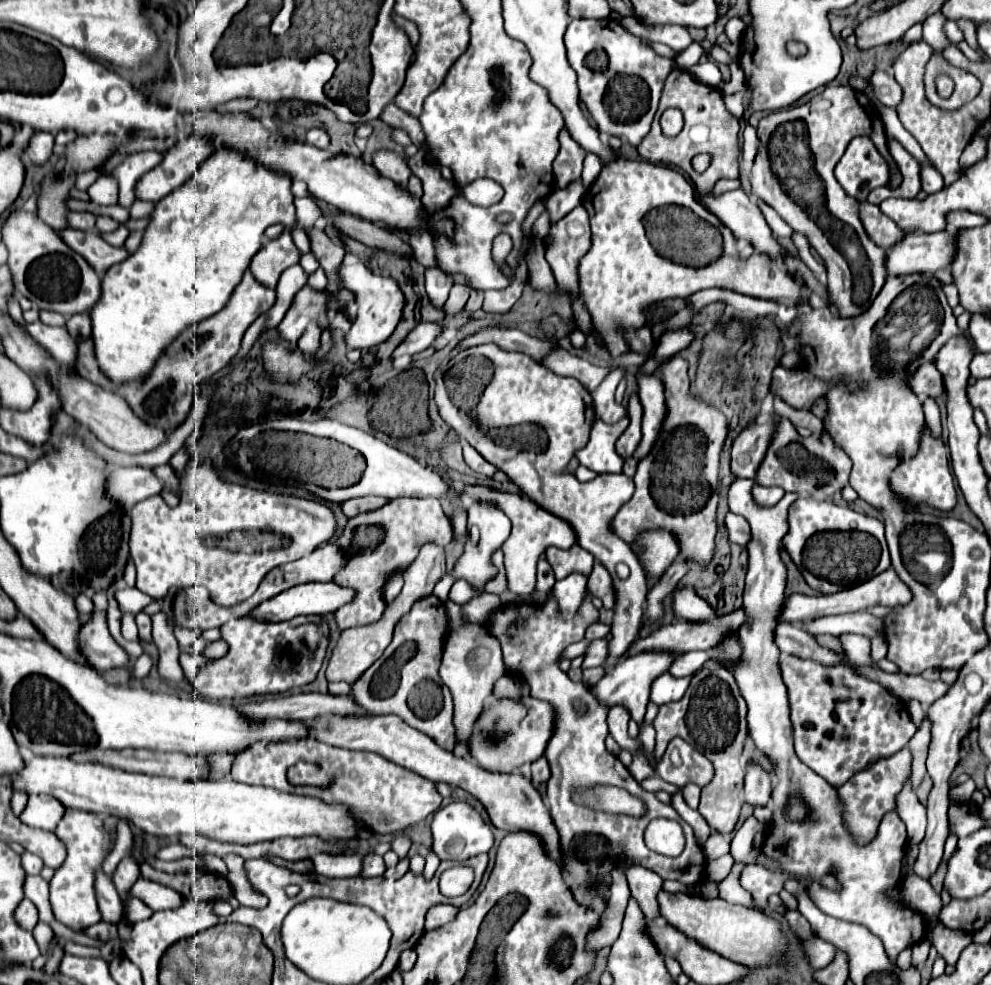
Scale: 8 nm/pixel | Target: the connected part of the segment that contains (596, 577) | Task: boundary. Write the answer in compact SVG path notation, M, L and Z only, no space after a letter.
M595 566L593 568L593 572L589 576L589 582L587 582L587 590L591 592L591 596L601 598L603 608L613 610L613 606L615 606L615 594L613 594L611 576L605 570L605 566Z

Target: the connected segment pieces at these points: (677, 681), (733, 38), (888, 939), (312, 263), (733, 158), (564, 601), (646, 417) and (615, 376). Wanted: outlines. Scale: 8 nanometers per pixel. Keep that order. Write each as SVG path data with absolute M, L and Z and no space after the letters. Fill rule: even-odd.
M669 672L661 674L651 684L651 700L657 706L661 706L665 702L673 702L673 700L683 698L683 694L685 694L685 690L689 686L689 680L691 680L691 676L687 676L687 678L673 678Z
M736 18L736 20L728 20L726 23L725 33L730 42L740 43L740 37L746 27L747 24L745 24L740 18Z
M735 480L731 484L731 488L729 488L729 508L731 508L733 514L743 516L751 524L752 536L751 542L747 545L749 572L747 572L747 584L745 584L745 594L743 594L745 622L739 628L739 638L743 640L743 666L739 664L739 668L729 668L729 670L735 674L735 680L737 680L739 688L741 688L741 692L743 692L743 698L745 698L747 706L749 706L749 712L747 712L749 736L753 738L757 750L763 756L767 756L767 760L771 762L771 772L777 778L777 784L775 784L773 796L771 796L773 804L775 804L773 806L773 826L769 826L769 830L765 832L765 842L761 846L761 852L767 858L779 862L781 874L769 870L763 864L751 864L741 874L741 886L751 894L751 898L757 904L767 904L769 896L771 894L779 894L787 880L801 878L799 882L807 888L809 898L813 900L813 904L823 914L839 918L839 920L845 920L845 922L857 922L857 924L869 928L873 934L877 934L883 940L883 946L885 946L885 952L887 952L889 960L895 962L901 950L913 946L917 940L921 940L925 936L925 918L919 912L899 904L895 898L891 898L887 894L887 890L899 886L901 880L903 880L903 876L901 876L901 860L905 856L907 842L899 842L899 838L905 838L905 836L899 836L899 816L897 816L897 812L887 812L880 822L875 840L868 843L867 846L857 846L851 840L851 834L845 832L845 826L841 824L839 806L833 800L833 790L835 788L831 784L827 784L821 776L817 776L811 768L807 768L795 754L795 748L793 748L793 724L791 724L791 718L789 718L787 688L785 688L785 684L781 680L781 672L777 668L779 666L779 648L775 644L775 628L779 624L777 622L779 612L783 610L783 604L785 604L785 596L783 596L783 590L785 590L785 564L779 558L779 550L781 550L781 538L787 532L787 508L797 498L797 494L795 492L787 492L781 498L779 504L775 504L771 508L763 508L763 506L757 506L753 502L753 498L751 498L751 486L753 484L755 484L753 480ZM791 798L799 798L807 806L807 818L795 822L795 820L789 820L785 816L785 808L787 808ZM830 866L835 870L833 876L837 878L837 882L841 886L839 890L833 890L833 888L827 888L827 886L821 884L821 878L831 874L831 872L828 872Z
M311 251L301 256L299 264L308 275L312 274L317 268L319 268L319 262L317 262L315 254Z
M673 68L671 76L667 76L667 80L665 80L665 90L663 90L661 104L659 104L659 110L653 120L653 128L643 138L643 142L639 144L637 150L649 162L657 162L657 164L665 162L665 164L677 166L693 182L699 196L705 196L713 190L717 180L739 178L739 152L741 152L739 150L739 120L727 112L727 108L723 104L723 96L717 88L697 82L683 68ZM667 108L679 108L685 114L685 128L675 138L667 138L659 130L659 116ZM699 152L711 152L711 156L713 156L711 168L707 168L707 172L703 172L703 174L697 174L691 168L691 158Z
M571 574L571 576L555 582L551 594L557 600L559 610L563 614L567 614L567 616L575 614L587 596L583 574Z
M637 374L639 398L643 404L643 438L633 454L633 458L645 458L655 446L661 426L667 416L667 404L663 396L663 382L655 374Z
M615 368L613 372L609 372L609 376L591 392L593 396L593 402L595 402L595 410L599 414L599 418L603 422L609 422L609 424L615 424L619 418L623 418L627 412L621 404L615 404L615 388L619 384L619 380L623 378L627 370L625 368Z

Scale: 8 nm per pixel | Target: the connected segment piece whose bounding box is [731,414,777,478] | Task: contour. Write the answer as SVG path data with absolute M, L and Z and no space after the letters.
M771 414L759 426L751 424L733 442L731 448L731 474L735 478L755 478L755 472L765 456L769 438L775 430L777 416Z

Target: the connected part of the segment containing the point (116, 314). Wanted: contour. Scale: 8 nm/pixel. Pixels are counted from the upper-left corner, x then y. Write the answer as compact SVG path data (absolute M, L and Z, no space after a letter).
M235 148L213 152L193 178L157 202L155 218L151 214L139 250L121 264L111 266L103 276L101 300L90 311L95 356L101 370L115 382L143 380L159 354L187 324L195 324L227 304L251 258L259 252L261 236L267 226L283 222L291 230L295 244L307 240L305 230L297 224L293 202L289 175L269 170Z

